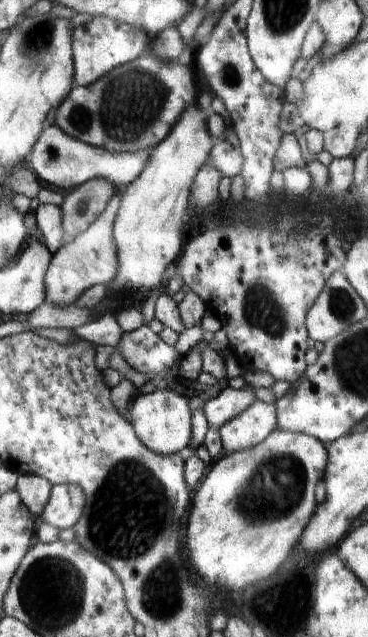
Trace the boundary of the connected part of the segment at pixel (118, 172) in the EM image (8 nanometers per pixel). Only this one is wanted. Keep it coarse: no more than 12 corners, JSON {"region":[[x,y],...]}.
{"region":[[54,123],[30,153],[42,185],[72,193],[92,179],[122,191],[154,149],[114,153]]}

